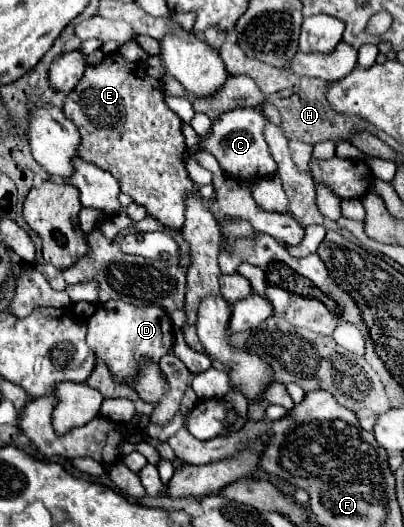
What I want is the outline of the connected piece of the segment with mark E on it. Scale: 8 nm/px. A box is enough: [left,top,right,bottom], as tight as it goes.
[64,52,198,230]

